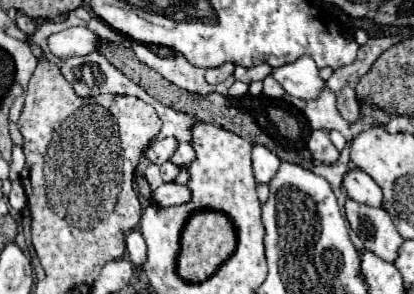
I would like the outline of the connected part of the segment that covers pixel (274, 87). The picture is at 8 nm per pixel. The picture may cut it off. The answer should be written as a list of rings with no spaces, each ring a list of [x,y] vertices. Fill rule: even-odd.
[[[266,76],[264,78],[264,96],[268,96],[268,98],[282,98],[284,96],[284,88],[272,76]]]

